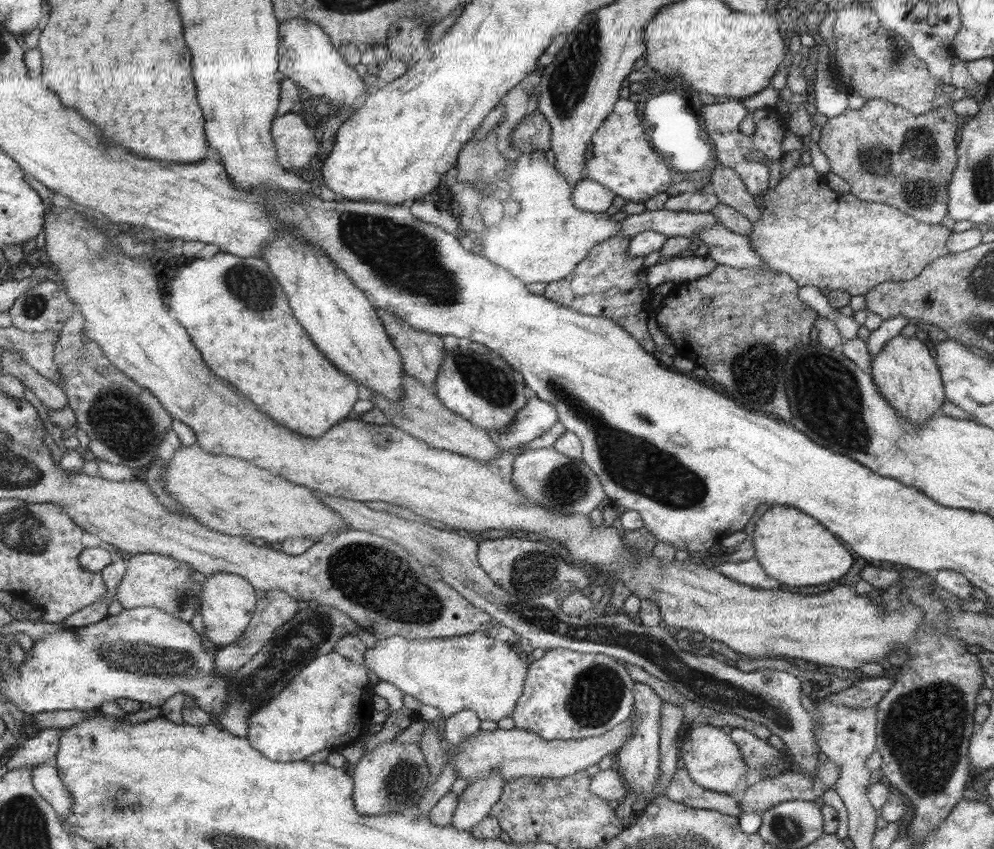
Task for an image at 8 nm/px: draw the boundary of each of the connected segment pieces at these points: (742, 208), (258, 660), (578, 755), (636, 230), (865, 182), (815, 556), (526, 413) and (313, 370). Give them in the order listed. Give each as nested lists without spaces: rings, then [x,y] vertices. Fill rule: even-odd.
[[[717,163],[713,166],[708,179],[712,194],[715,195],[719,203],[743,214],[749,222],[756,221],[759,218],[760,212],[753,202],[754,198],[746,192],[743,181],[733,170]]]
[[[317,604],[315,609],[301,606],[293,618],[277,629],[262,651],[257,652],[249,662],[231,674],[231,681],[226,688],[226,707],[220,714],[215,714],[219,717],[217,726],[223,726],[225,732],[246,738],[246,718],[249,714],[287,687],[289,680],[299,670],[305,668],[308,662],[315,657],[331,653],[337,640],[347,635],[360,639],[366,650],[375,646],[375,636],[366,630],[361,630],[343,612],[323,604]]]
[[[413,712],[408,727],[394,736],[392,739],[393,743],[418,745],[424,730],[427,730],[430,726],[440,729],[440,731],[436,732],[436,735],[439,737],[439,745],[441,745],[443,754],[449,751],[449,758],[446,758],[446,760],[452,766],[456,778],[463,778],[467,785],[485,778],[490,772],[495,770],[498,770],[503,784],[508,780],[519,777],[563,778],[583,771],[587,766],[597,764],[603,756],[619,751],[619,748],[625,744],[625,741],[629,741],[629,737],[632,736],[634,731],[630,719],[626,719],[625,722],[619,723],[602,735],[578,740],[545,741],[535,733],[516,729],[515,727],[508,730],[479,730],[474,735],[468,736],[467,740],[459,742],[459,746],[453,748],[443,738],[443,727],[445,726],[443,717],[440,716],[434,721],[428,721],[422,716],[415,715],[415,712]]]
[[[661,208],[656,211],[645,210],[639,214],[625,215],[618,222],[618,234],[631,238],[643,231],[653,231],[665,237],[696,236],[696,232],[709,225],[719,225],[718,217],[709,212],[689,212],[678,208],[669,211]]]
[[[869,99],[865,100],[863,105],[858,109],[846,108],[839,116],[828,118],[825,124],[821,126],[821,136],[817,145],[827,158],[830,172],[842,178],[851,187],[851,190],[849,190],[850,195],[857,196],[861,201],[890,205],[897,208],[901,213],[914,217],[916,221],[923,221],[927,224],[939,224],[945,218],[945,214],[947,214],[945,210],[949,210],[949,206],[947,205],[947,186],[950,186],[949,178],[953,177],[955,167],[958,166],[958,154],[955,153],[955,134],[957,134],[957,128],[959,128],[957,113],[944,100],[935,109],[915,115],[914,113],[907,112],[906,109],[887,102],[887,100]]]
[[[771,505],[755,521],[752,543],[754,558],[767,576],[787,586],[819,586],[841,578],[853,558],[822,524],[807,513],[789,506]]]
[[[531,397],[526,407],[515,416],[515,420],[509,427],[502,431],[488,432],[490,436],[497,436],[500,450],[517,448],[517,444],[530,443],[544,432],[547,432],[558,421],[558,414],[547,402],[539,400],[539,397]]]
[[[218,252],[209,260],[191,259],[178,271],[170,282],[168,307],[175,320],[191,332],[195,348],[203,352],[203,360],[211,364],[215,376],[231,380],[239,392],[259,404],[267,416],[279,420],[285,428],[303,436],[319,438],[334,424],[341,423],[357,402],[357,383],[350,376],[339,372],[332,362],[315,348],[315,344],[305,334],[305,329],[297,324],[294,313],[289,310],[289,298],[283,294],[281,285],[270,273],[270,266],[259,256],[240,257]]]

